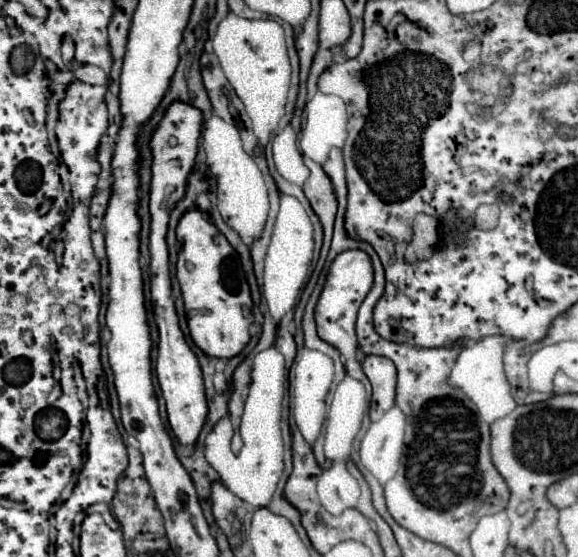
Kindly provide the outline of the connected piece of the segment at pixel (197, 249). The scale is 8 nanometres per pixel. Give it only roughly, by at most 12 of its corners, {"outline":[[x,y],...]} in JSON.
{"outline":[[198,209],[176,277],[190,337],[232,359],[250,341],[240,259]]}

